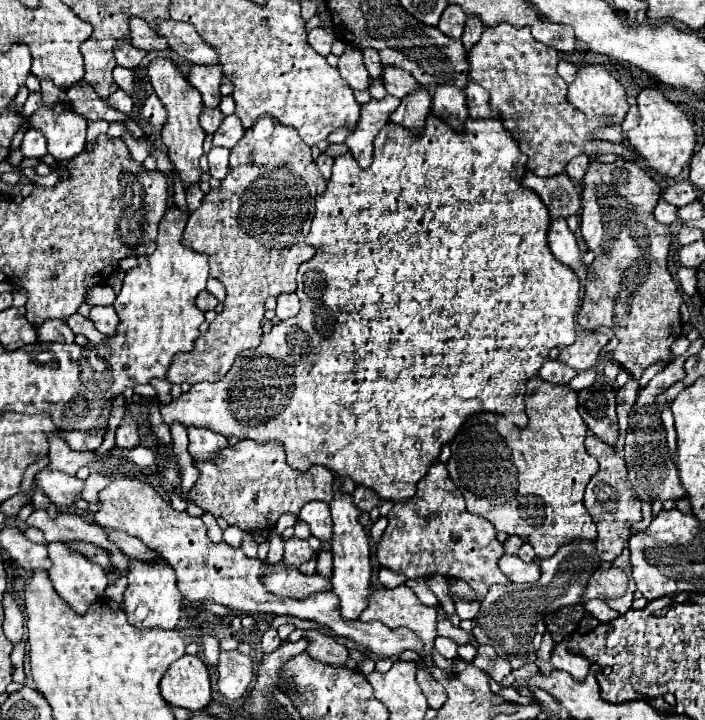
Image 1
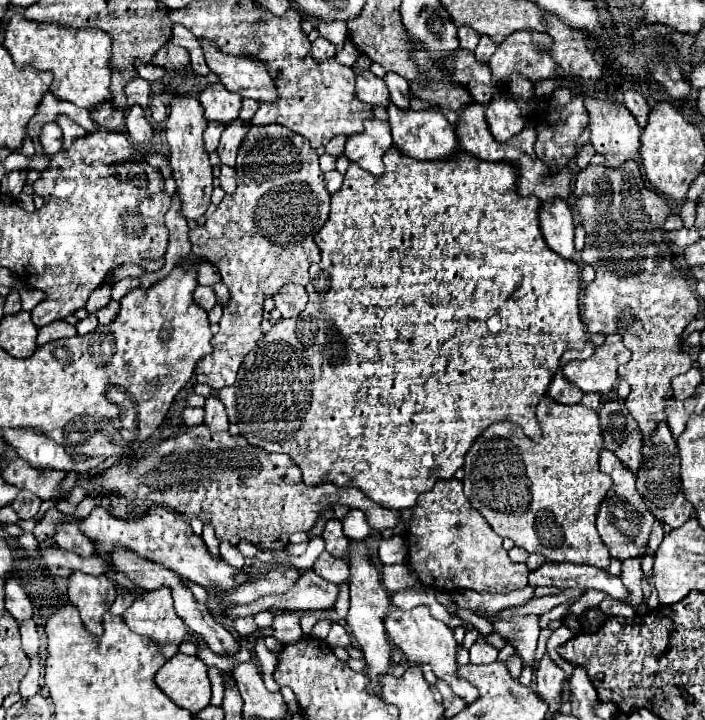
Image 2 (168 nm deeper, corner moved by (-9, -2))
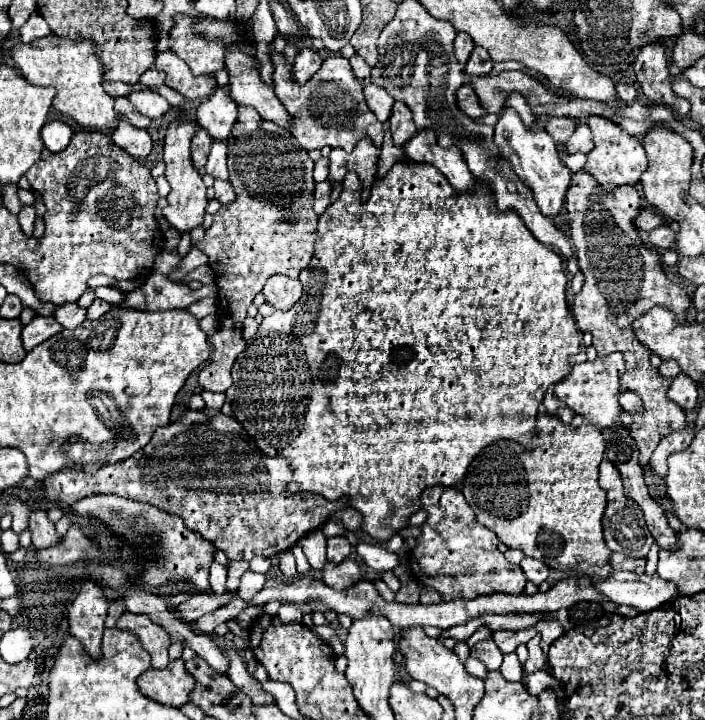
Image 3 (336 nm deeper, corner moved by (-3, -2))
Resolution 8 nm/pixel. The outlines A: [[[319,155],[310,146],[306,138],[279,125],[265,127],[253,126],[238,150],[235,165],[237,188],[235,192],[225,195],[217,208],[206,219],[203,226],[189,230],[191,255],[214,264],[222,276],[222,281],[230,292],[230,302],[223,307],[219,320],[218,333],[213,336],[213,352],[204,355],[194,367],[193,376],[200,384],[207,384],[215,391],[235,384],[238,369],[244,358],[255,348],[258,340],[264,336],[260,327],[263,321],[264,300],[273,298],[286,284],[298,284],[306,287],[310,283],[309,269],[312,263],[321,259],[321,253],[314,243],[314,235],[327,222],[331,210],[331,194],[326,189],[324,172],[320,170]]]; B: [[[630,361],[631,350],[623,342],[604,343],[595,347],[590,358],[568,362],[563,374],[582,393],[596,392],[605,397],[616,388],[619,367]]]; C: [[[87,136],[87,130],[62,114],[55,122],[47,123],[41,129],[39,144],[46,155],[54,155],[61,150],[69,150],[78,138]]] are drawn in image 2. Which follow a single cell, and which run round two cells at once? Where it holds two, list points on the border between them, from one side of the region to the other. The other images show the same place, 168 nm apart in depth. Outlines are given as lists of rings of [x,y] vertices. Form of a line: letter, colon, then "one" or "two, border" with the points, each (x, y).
A: one
B: one
C: two, border (55, 122), (62, 136), (61, 149)

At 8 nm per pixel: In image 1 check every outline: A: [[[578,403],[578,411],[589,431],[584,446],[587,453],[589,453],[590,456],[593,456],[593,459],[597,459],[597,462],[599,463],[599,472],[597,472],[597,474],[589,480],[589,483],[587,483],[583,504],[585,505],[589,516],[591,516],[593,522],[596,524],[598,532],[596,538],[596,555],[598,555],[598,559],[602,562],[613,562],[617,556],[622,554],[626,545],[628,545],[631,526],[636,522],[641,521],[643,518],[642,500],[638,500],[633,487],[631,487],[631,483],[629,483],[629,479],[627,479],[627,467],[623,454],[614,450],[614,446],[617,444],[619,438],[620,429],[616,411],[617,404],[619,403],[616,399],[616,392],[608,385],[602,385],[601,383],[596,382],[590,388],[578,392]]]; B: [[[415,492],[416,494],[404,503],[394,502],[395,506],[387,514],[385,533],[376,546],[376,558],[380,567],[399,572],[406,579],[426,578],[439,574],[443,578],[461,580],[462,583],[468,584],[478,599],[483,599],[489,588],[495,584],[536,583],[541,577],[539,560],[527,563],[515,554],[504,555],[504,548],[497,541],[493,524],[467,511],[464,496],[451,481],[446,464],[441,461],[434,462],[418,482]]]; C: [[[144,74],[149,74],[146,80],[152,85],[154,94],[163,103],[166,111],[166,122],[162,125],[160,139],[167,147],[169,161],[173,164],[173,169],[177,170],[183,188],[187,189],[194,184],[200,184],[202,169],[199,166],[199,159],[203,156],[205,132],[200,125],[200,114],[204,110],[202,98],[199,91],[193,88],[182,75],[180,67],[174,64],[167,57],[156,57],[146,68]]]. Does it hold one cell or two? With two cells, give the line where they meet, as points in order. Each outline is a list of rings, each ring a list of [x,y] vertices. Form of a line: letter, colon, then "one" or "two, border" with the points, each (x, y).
A: two, border (589, 433), (592, 433), (613, 447)
B: two, border (503, 554), (499, 559), (499, 568), (511, 582)
C: one

